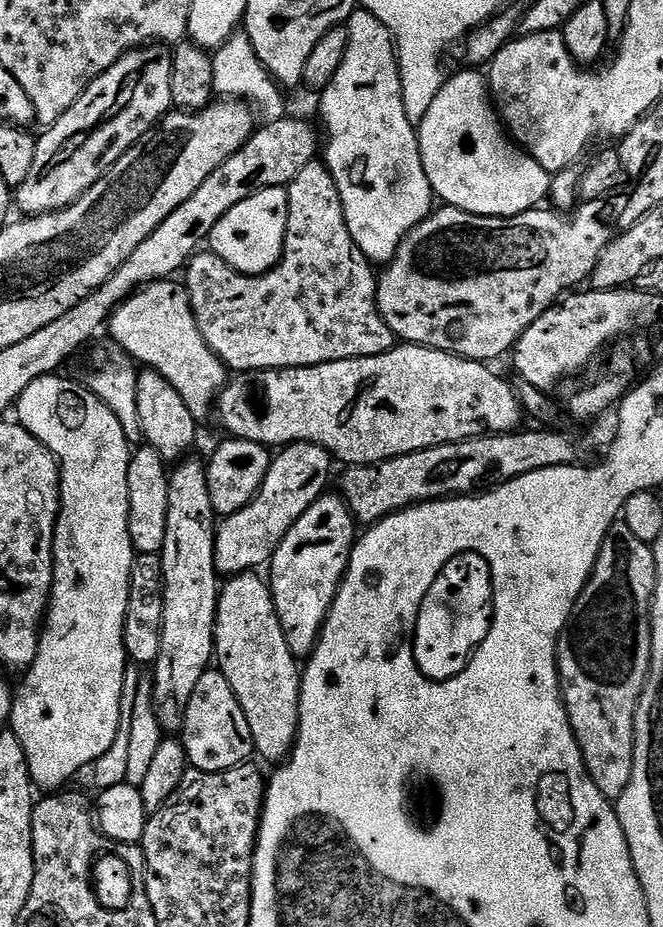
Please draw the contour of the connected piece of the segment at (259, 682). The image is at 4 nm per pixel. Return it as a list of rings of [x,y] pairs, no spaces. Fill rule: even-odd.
[[[245,574],[243,576],[233,576],[227,581],[228,584],[219,589],[218,603],[216,606],[216,634],[214,637],[214,660],[218,665],[219,672],[230,682],[242,710],[246,714],[246,722],[250,722],[250,734],[252,735],[252,746],[257,757],[261,756],[264,760],[276,760],[283,762],[292,754],[292,746],[296,742],[296,736],[300,733],[300,677],[302,675],[301,665],[297,657],[293,656],[290,646],[286,642],[286,634],[280,625],[280,619],[276,613],[276,607],[272,601],[272,590],[267,583],[259,580],[259,575]]]

